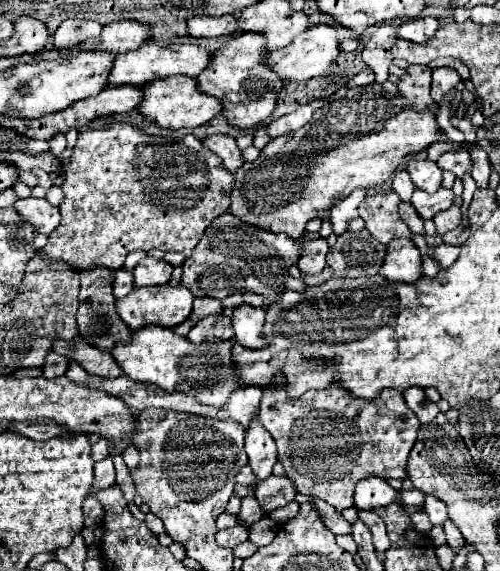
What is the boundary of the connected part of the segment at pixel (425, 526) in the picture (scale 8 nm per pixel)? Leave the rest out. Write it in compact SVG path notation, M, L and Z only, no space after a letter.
M425 510L411 514L411 518L413 518L413 526L415 526L415 530L421 530L423 534L429 534L429 532L431 532L431 522L429 522Z

